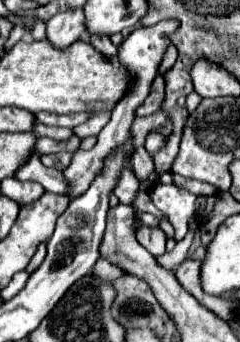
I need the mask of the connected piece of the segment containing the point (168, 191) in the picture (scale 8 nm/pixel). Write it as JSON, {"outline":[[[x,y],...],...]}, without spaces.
{"outline":[[[155,185],[149,189],[153,205],[167,215],[171,225],[175,227],[175,241],[181,241],[187,233],[187,221],[195,213],[195,195],[187,189],[179,189],[175,185]]]}

